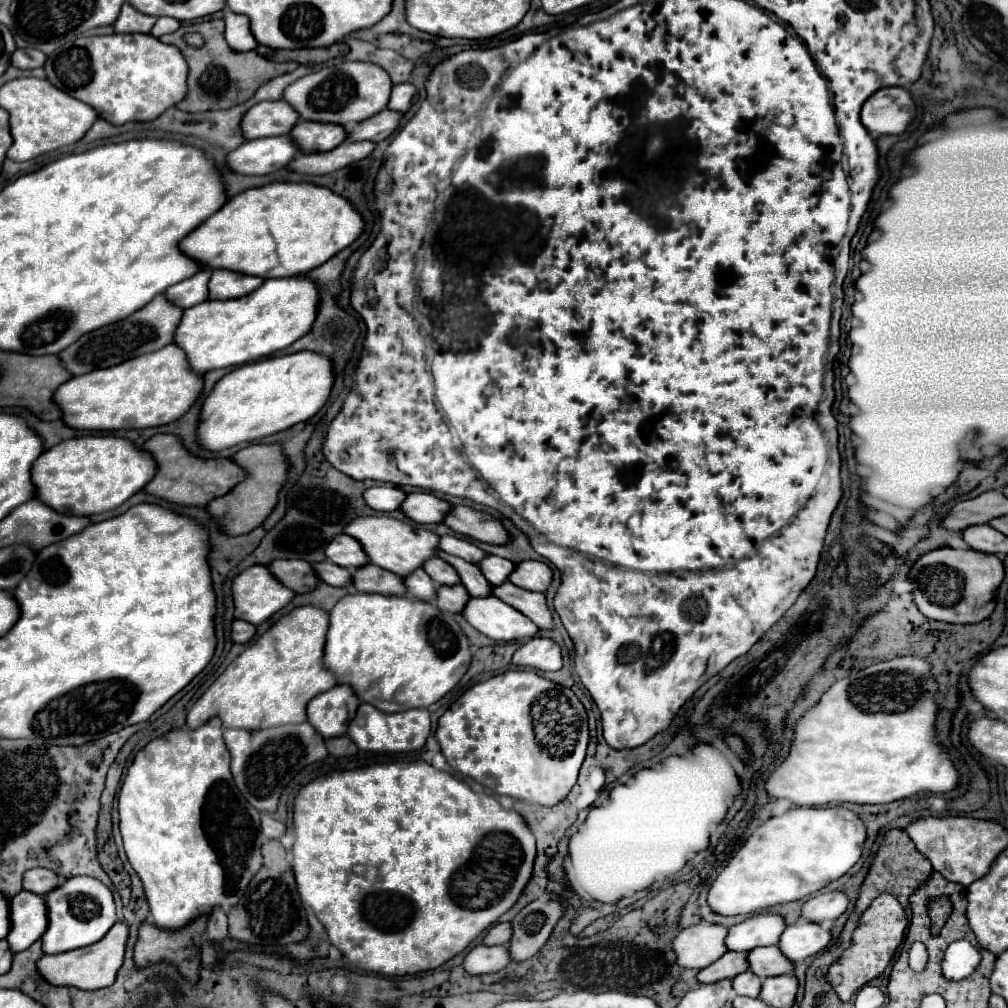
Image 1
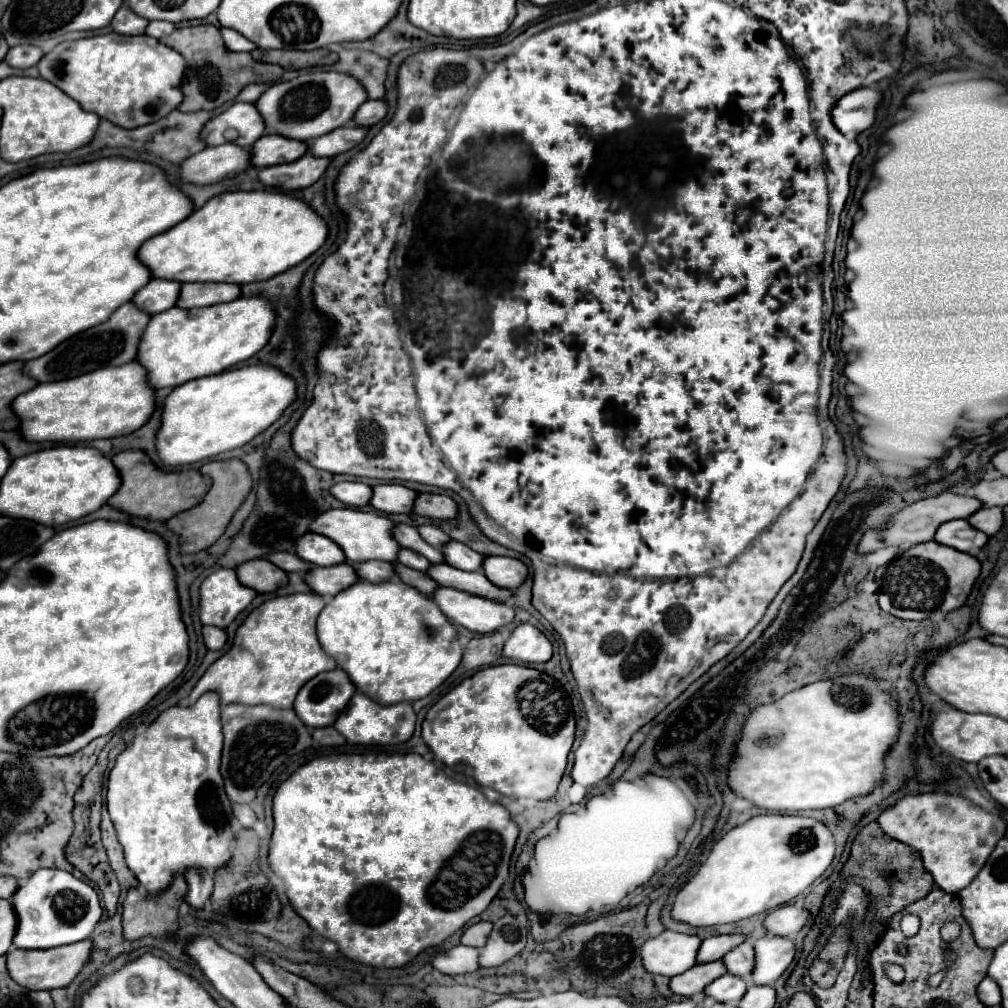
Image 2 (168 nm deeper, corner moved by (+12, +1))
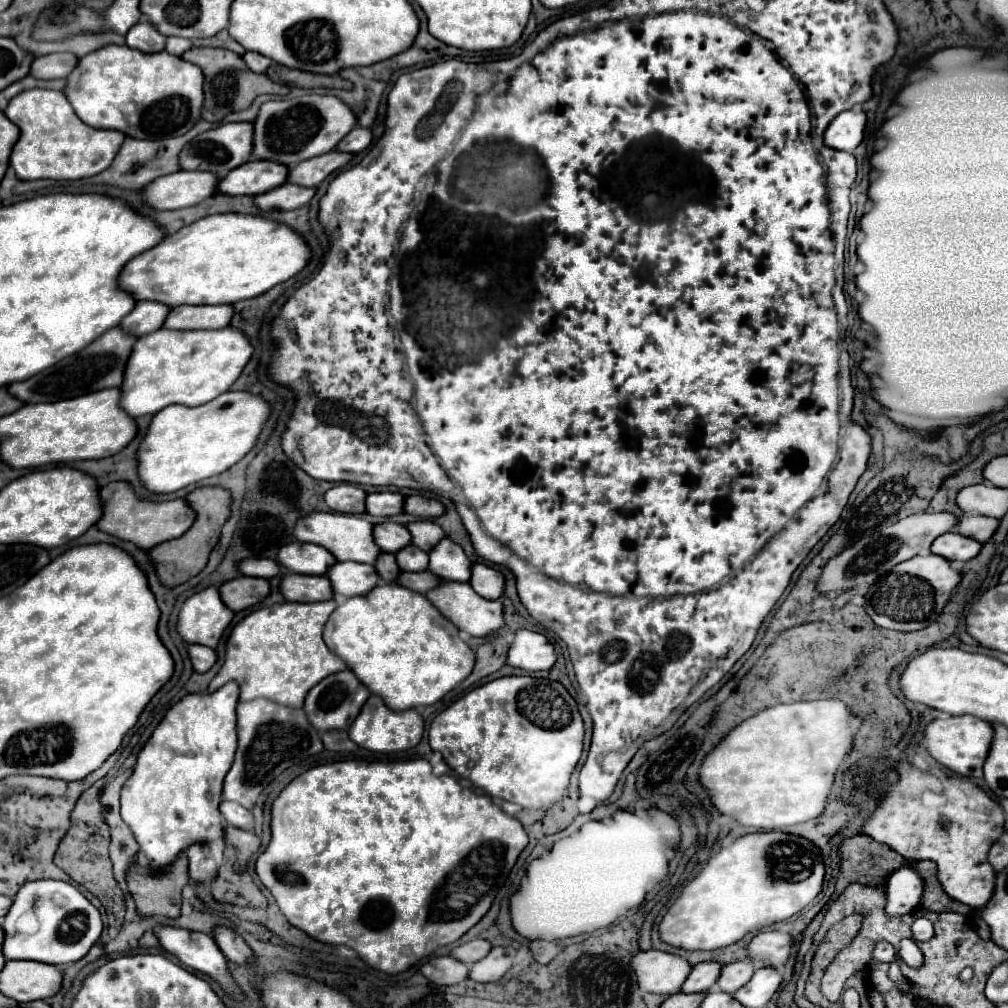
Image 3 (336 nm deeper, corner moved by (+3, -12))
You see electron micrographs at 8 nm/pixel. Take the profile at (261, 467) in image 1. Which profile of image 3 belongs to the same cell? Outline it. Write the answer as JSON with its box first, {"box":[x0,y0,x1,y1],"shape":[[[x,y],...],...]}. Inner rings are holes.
{"box":[152,486,232,586],"shape":[[[202,486],[202,488],[196,488],[194,492],[190,492],[186,498],[198,514],[192,528],[186,534],[182,534],[180,538],[162,542],[156,548],[152,548],[152,558],[156,560],[158,576],[166,586],[178,586],[178,584],[194,578],[200,570],[204,570],[204,566],[208,564],[210,552],[214,550],[214,546],[220,540],[222,526],[230,518],[232,494],[230,494],[230,490],[226,490],[222,486]]]}

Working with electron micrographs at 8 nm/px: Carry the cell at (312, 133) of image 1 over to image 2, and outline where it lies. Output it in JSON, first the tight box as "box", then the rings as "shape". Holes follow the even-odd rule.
{"box":[251,135,307,167],"shape":[[[263,135],[259,141],[251,145],[251,167],[265,167],[265,165],[281,165],[295,161],[307,151],[307,145],[301,141],[285,139],[281,135]]]}

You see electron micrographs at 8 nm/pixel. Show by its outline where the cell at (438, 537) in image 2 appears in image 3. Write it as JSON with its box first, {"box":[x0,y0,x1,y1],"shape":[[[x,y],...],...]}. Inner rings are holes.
{"box":[408,520,446,552],"shape":[[[430,520],[412,522],[412,524],[408,524],[408,530],[412,534],[412,544],[416,542],[416,546],[424,552],[430,552],[430,548],[434,548],[446,536],[444,530]]]}

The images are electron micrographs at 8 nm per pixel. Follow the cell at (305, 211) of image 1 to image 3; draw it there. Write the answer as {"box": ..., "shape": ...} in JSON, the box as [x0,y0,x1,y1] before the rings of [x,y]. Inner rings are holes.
{"box":[118,214,312,304],"shape":[[[214,214],[166,236],[158,246],[128,262],[118,284],[136,300],[180,304],[236,304],[260,296],[296,276],[312,258],[300,232],[254,214]]]}

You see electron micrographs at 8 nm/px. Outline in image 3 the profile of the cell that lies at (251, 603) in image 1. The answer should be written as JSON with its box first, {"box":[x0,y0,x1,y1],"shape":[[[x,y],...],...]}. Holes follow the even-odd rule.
{"box":[178,586,234,648],"shape":[[[210,586],[184,602],[178,616],[178,632],[188,644],[216,648],[232,620],[234,610],[224,604],[218,588]]]}

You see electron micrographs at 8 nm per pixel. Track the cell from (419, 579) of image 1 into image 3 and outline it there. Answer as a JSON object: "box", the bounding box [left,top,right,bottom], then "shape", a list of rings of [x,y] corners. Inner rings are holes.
{"box":[326,562,380,598],"shape":[[[338,562],[328,570],[326,576],[330,578],[336,596],[346,596],[346,598],[368,594],[370,590],[376,588],[380,580],[374,566],[358,562]]]}

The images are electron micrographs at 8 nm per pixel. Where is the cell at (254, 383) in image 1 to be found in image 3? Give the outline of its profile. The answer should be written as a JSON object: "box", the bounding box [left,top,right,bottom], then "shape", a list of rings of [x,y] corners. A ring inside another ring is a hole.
{"box":[138,392,272,494],"shape":[[[224,392],[202,406],[166,406],[160,410],[148,428],[138,450],[138,472],[144,486],[158,494],[176,492],[188,484],[222,474],[240,462],[258,442],[266,422],[270,420],[272,404],[252,392]]]}

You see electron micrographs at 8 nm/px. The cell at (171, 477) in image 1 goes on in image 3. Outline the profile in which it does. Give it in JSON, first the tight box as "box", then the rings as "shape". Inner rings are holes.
{"box":[98,482,196,548],"shape":[[[110,482],[108,486],[104,486],[100,490],[100,498],[104,504],[104,514],[98,520],[98,528],[120,540],[130,540],[130,542],[138,544],[140,548],[152,548],[170,538],[178,538],[196,520],[196,512],[186,502],[186,498],[164,500],[164,502],[142,500],[136,496],[134,488],[128,482]]]}

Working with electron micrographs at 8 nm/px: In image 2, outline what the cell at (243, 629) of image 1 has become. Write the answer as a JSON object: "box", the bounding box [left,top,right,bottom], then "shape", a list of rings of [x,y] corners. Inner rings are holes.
{"box":[201,627,227,651],"shape":[[[203,627],[201,629],[201,635],[203,635],[203,641],[205,641],[205,647],[209,651],[217,651],[225,645],[227,641],[227,633],[219,627]]]}

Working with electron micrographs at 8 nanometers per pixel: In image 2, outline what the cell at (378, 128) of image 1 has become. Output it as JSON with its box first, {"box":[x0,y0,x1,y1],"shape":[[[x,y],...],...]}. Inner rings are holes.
{"box":[309,123,367,157],"shape":[[[353,123],[339,127],[327,135],[321,135],[309,141],[309,153],[315,157],[335,157],[339,153],[353,149],[357,143],[361,143],[365,133],[367,133],[365,127],[357,127]]]}

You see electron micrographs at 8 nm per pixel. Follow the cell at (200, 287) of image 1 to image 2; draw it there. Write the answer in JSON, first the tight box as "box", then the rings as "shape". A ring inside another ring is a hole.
{"box":[131,279,179,315],"shape":[[[151,279],[143,289],[139,289],[139,293],[135,293],[135,297],[131,299],[131,303],[137,309],[145,309],[145,313],[153,315],[153,313],[161,313],[169,307],[173,307],[173,303],[179,297],[179,283],[175,281],[165,281],[165,279]]]}

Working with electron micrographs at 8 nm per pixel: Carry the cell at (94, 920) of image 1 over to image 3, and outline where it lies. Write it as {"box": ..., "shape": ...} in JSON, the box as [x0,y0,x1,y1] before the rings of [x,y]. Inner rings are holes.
{"box":[2,880,104,964],"shape":[[[34,880],[26,882],[20,892],[14,896],[14,904],[6,918],[2,920],[4,928],[4,956],[6,960],[36,960],[36,962],[46,962],[46,964],[70,964],[78,962],[88,954],[88,950],[94,946],[94,942],[100,938],[104,924],[100,918],[98,908],[78,892],[68,882],[62,880]]]}

